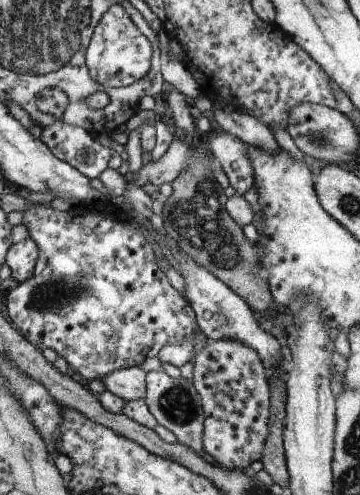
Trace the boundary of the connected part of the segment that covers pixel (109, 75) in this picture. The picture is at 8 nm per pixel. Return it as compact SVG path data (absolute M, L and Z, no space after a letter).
M114 3L103 14L95 36L86 52L86 63L90 75L101 85L107 87L125 87L134 84L148 74L151 67L151 42L132 22L122 3Z

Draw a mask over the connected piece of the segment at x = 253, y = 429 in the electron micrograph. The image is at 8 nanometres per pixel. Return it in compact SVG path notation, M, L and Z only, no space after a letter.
M210 341L200 346L200 352L192 360L193 384L199 392L206 413L203 447L207 455L225 469L249 470L250 464L263 458L264 440L268 436L268 416L271 416L270 386L259 354L240 341Z

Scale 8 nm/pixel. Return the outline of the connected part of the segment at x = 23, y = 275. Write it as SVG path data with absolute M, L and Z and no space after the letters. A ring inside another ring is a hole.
M30 236L17 242L8 251L7 265L11 268L11 280L18 283L30 279L35 272L35 264L39 258L39 245Z

